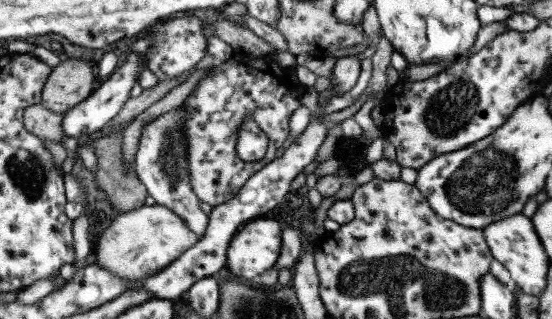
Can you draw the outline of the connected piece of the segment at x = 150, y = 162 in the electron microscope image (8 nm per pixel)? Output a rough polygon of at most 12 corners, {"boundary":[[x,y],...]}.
{"boundary":[[180,105],[142,126],[134,170],[202,237],[209,216],[186,165]]}

